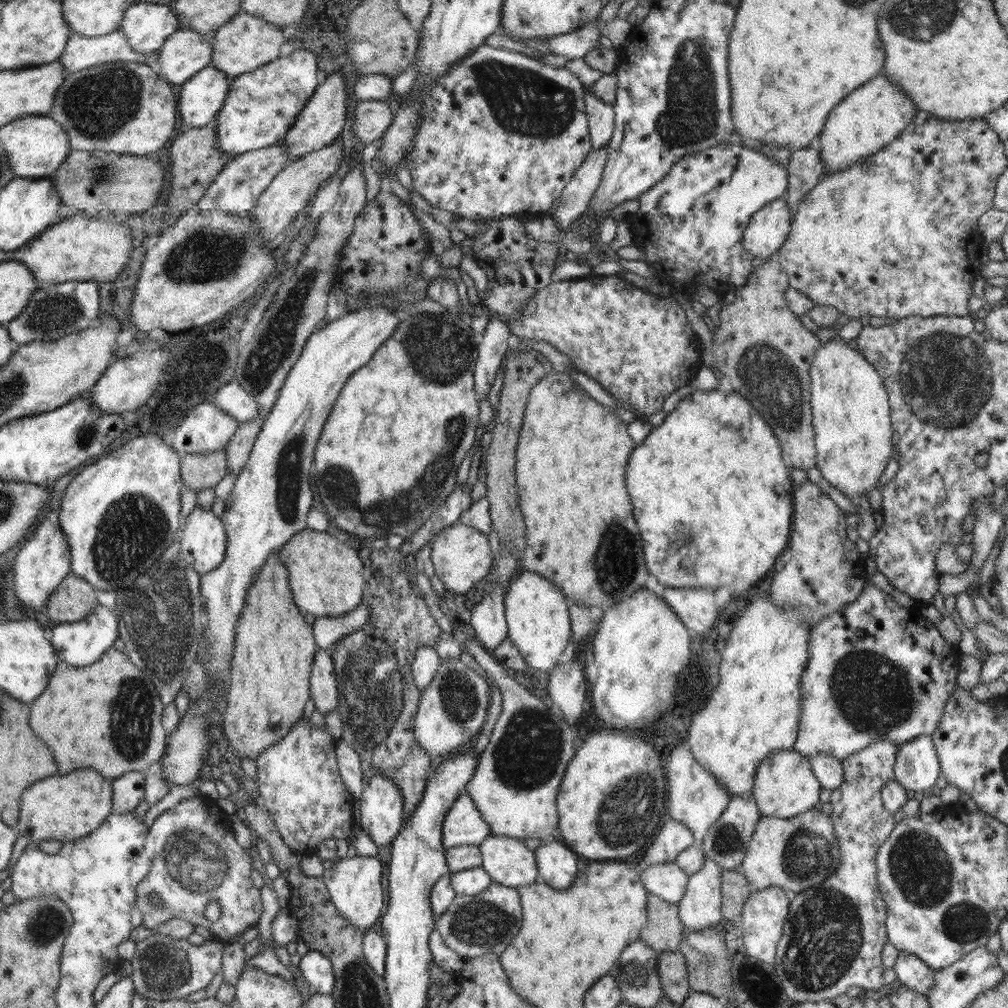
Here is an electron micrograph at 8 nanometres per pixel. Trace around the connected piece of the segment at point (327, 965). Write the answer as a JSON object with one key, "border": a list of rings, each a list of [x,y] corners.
{"border":[[[310,949],[302,956],[299,968],[313,992],[333,994],[336,977],[332,963],[326,955]]]}

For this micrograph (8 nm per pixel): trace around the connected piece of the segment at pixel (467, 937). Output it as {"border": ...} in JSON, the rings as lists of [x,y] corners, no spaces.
{"border":[[[492,881],[490,886],[474,896],[456,895],[450,907],[435,920],[435,930],[440,933],[446,946],[461,957],[477,957],[486,953],[498,953],[509,949],[516,932],[520,930],[523,919],[521,899],[517,889]]]}

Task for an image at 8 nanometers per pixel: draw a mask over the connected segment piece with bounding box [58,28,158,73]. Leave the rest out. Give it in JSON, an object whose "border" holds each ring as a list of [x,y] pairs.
{"border":[[[118,28],[104,36],[82,36],[70,31],[66,48],[58,61],[70,73],[118,61],[142,63],[150,57],[158,60],[158,51],[152,54],[134,52],[124,32]]]}

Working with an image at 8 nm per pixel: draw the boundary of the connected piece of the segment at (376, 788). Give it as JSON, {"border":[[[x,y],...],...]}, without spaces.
{"border":[[[376,774],[366,781],[363,794],[356,803],[360,806],[360,825],[372,837],[377,847],[384,848],[394,841],[402,829],[404,813],[404,798],[398,786],[384,774]]]}

